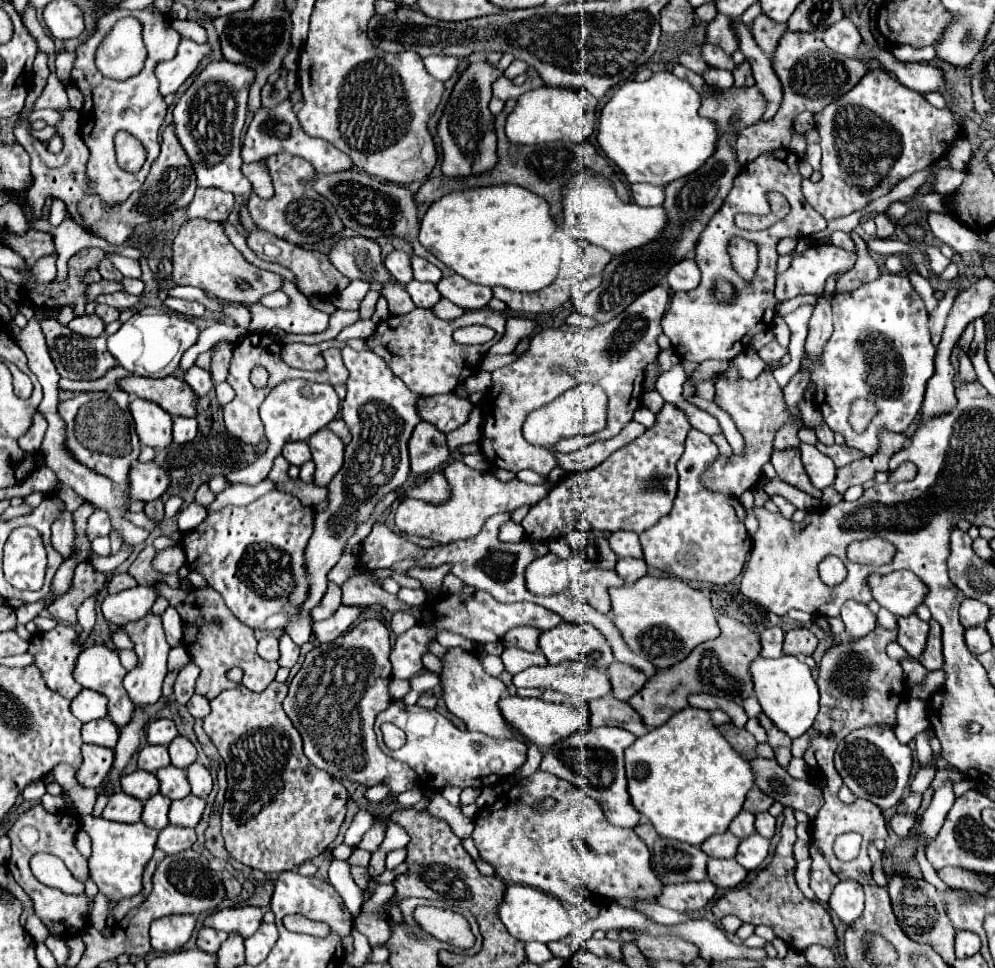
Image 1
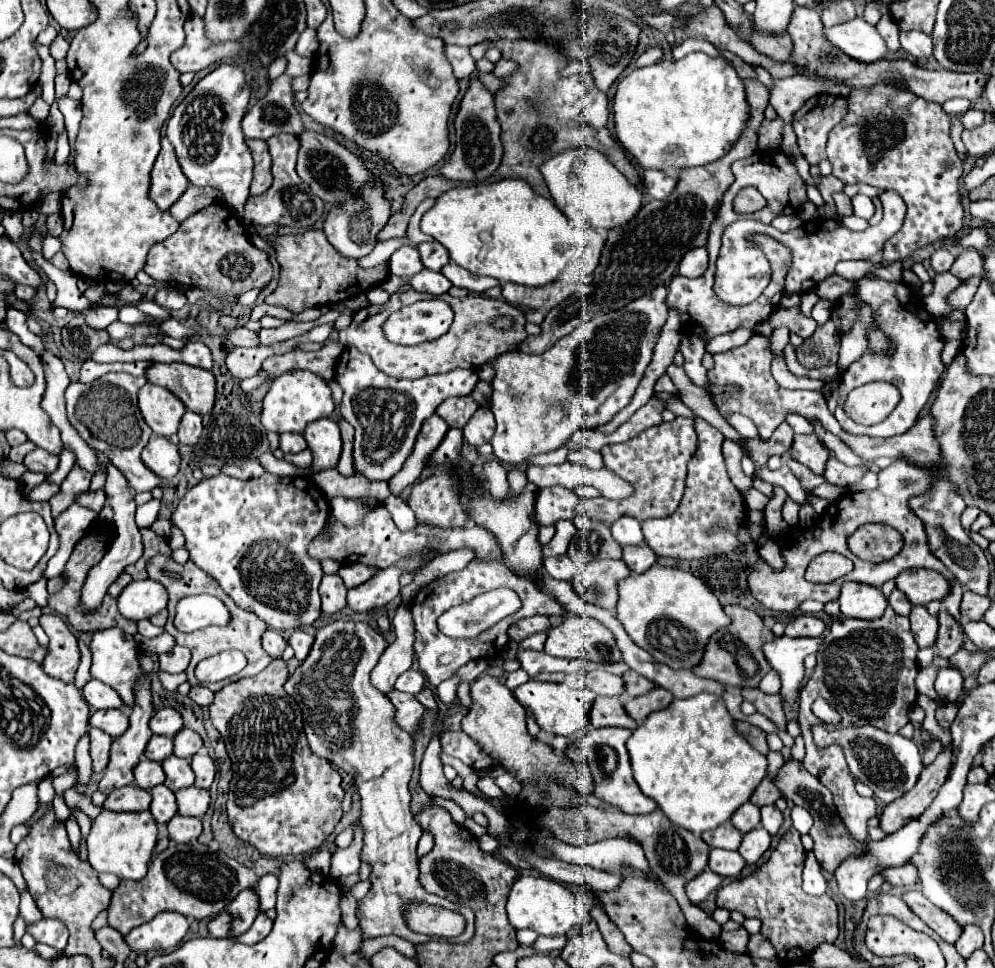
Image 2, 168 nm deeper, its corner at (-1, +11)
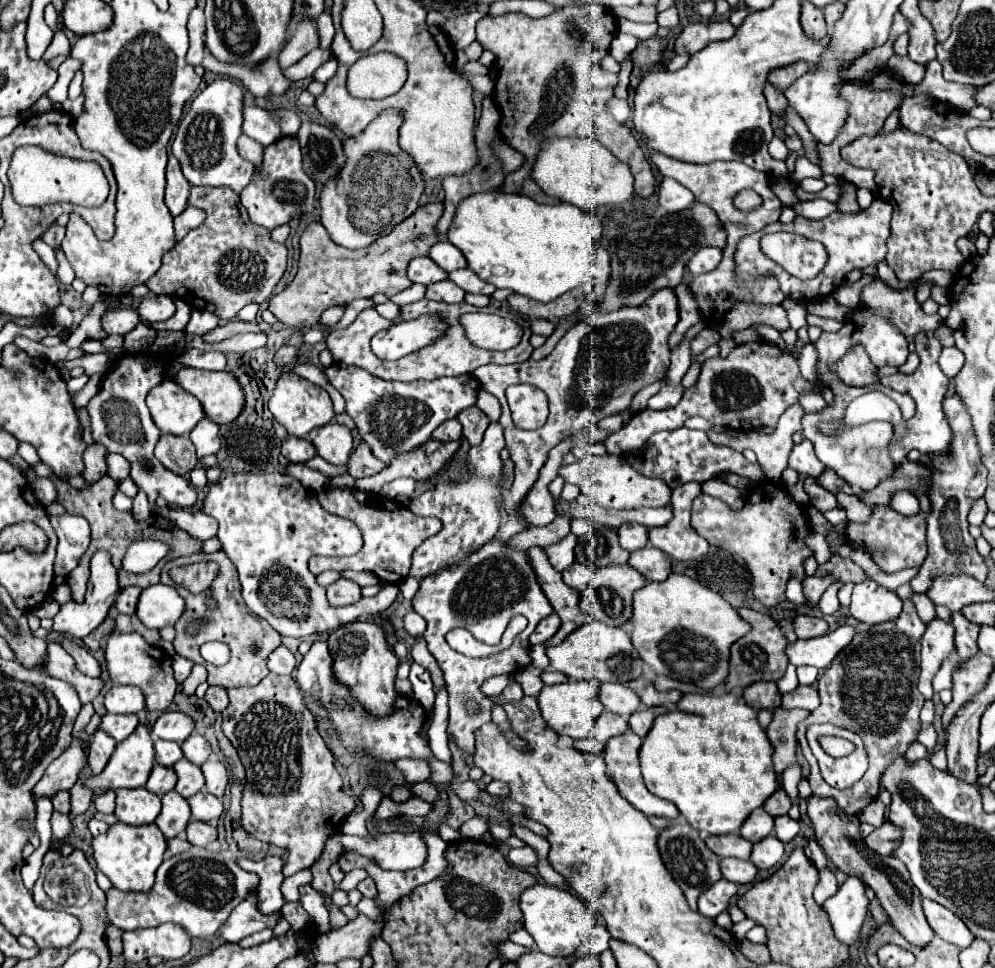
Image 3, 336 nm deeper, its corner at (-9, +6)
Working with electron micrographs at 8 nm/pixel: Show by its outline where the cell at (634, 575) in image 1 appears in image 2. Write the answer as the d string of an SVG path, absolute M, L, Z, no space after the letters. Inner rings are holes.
M638 545L638 547L624 547L624 557L626 565L630 567L630 571L634 573L644 573L646 569L650 569L656 561L656 555L650 547L646 545Z

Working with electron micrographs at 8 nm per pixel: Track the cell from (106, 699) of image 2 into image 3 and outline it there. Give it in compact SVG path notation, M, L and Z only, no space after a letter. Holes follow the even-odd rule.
M112 686L104 696L104 704L110 714L138 714L146 710L142 690L134 686Z

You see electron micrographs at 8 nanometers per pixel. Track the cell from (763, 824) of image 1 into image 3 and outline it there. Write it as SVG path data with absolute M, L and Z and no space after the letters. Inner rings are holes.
M778 816L778 818L774 818L774 834L784 844L790 842L798 834L798 830L800 830L800 824L794 822L790 816Z

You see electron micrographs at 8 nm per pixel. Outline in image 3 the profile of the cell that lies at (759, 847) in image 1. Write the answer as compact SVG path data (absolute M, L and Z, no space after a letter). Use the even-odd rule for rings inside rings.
M770 834L764 840L760 840L760 842L754 844L750 860L754 862L756 868L768 870L768 868L776 866L782 856L784 856L784 844L774 834Z

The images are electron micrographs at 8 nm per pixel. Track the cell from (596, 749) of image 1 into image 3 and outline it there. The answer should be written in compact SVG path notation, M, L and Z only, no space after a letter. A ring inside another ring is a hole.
M628 730L626 734L618 736L618 738L612 738L608 744L606 744L606 750L604 750L604 760L606 760L606 766L608 766L608 772L610 776L614 778L620 794L634 806L638 808L640 812L644 812L646 816L660 816L660 818L668 818L668 820L676 820L680 816L678 808L668 802L668 800L662 800L654 794L648 792L648 788L644 786L644 780L642 780L642 774L640 774L640 764L638 764L638 750L642 746L642 738L636 736L632 730Z

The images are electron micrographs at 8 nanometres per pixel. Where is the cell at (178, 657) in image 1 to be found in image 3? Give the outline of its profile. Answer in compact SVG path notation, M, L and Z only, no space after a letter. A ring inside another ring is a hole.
M174 656L174 664L172 664L172 668L174 668L174 676L176 676L178 684L182 684L182 682L184 682L190 675L192 662L188 662L188 660L182 658L182 656Z

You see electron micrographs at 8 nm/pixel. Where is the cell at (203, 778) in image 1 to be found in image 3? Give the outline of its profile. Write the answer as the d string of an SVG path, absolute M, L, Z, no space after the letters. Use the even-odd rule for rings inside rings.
M208 760L202 766L202 772L206 776L206 790L218 798L224 796L224 790L228 786L228 770L218 760Z

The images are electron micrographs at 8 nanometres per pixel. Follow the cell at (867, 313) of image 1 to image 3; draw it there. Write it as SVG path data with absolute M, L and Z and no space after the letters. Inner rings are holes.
M930 332L916 334L916 354L920 356L920 366L914 374L894 374L882 378L882 384L888 388L894 388L896 392L908 394L916 402L916 414L908 422L900 422L896 426L894 438L888 446L892 458L900 462L910 450L918 448L924 456L948 456L950 454L950 438L954 438L954 432L950 430L950 424L946 424L946 414L942 410L942 400L948 392L948 376L938 366L938 356L942 352L942 344L932 338Z

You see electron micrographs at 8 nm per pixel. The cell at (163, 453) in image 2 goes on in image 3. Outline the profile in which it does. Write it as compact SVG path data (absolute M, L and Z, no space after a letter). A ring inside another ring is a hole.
M162 434L156 444L156 458L178 476L188 474L198 466L194 444L188 436Z

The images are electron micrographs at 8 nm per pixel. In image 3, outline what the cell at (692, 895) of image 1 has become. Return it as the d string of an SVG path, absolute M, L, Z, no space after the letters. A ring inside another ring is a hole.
M718 880L714 882L700 898L698 898L698 910L708 916L716 918L720 912L724 912L732 900L732 896L738 892L738 886L728 880Z

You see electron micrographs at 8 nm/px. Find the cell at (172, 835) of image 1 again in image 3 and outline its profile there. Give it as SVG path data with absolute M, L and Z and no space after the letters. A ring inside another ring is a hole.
M190 820L188 828L186 828L186 838L190 844L194 846L208 846L210 842L214 842L218 836L216 826L208 824L208 822L200 822L200 820Z

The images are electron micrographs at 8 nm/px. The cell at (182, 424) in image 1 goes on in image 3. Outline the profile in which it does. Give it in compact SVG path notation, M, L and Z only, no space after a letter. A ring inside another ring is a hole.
M204 418L190 432L190 440L196 446L198 458L204 458L208 454L218 454L218 450L222 446L222 442L220 442L220 426L216 422L212 422L210 418Z

